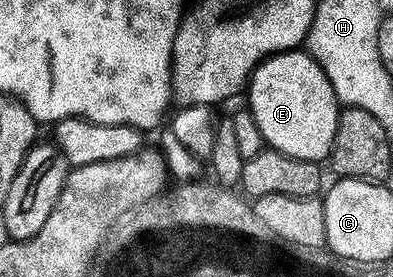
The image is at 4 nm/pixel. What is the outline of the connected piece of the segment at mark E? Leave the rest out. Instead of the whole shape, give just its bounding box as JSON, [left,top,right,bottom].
[246,49,342,162]

